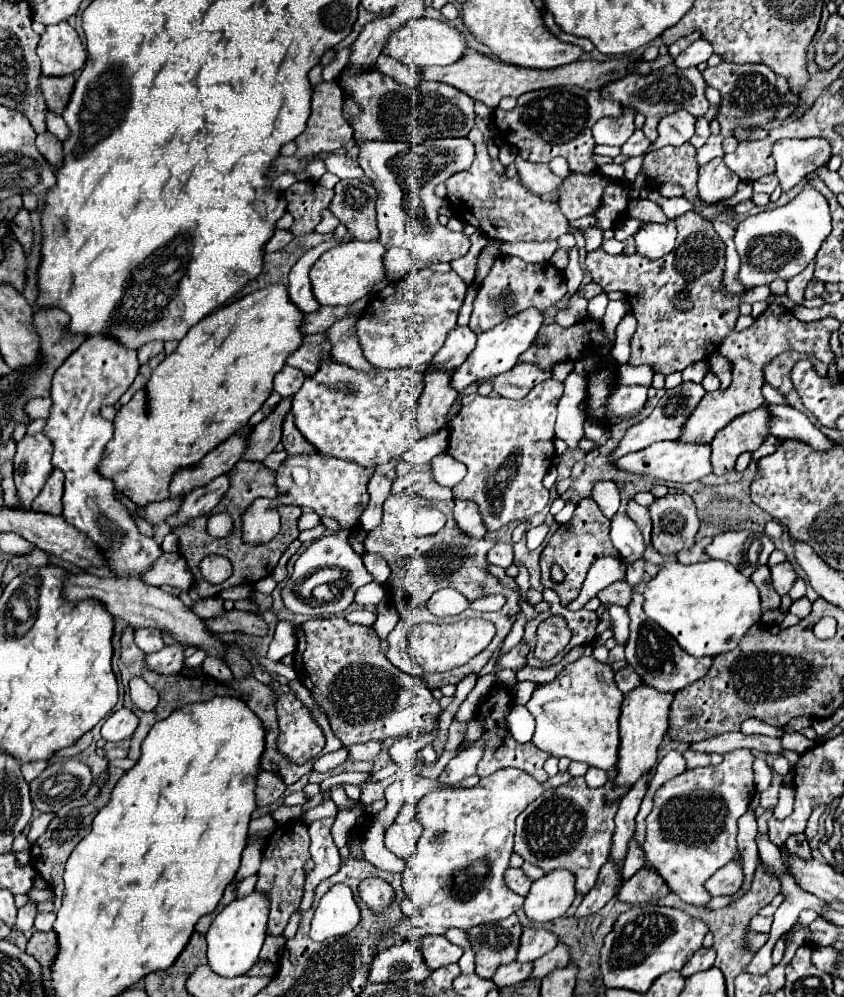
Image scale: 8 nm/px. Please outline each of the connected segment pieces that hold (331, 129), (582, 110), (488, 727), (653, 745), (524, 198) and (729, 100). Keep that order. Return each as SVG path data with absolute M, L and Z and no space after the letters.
M321 81L313 87L313 99L311 99L311 117L307 123L307 129L297 137L297 153L295 157L313 157L321 151L333 151L339 147L347 147L353 141L353 129L343 119L343 91L339 85Z
M559 87L559 89L539 89L523 93L517 99L517 107L503 111L497 107L493 111L493 123L501 133L501 139L515 149L529 149L531 161L549 163L553 157L561 155L569 161L571 171L587 173L597 165L591 161L593 155L593 135L591 127L601 117L621 117L623 109L611 101L603 101L599 91L587 91L581 87Z
M497 687L497 689L491 689L491 693L481 701L479 705L479 711L477 711L477 721L481 723L481 737L477 741L471 741L465 745L471 747L471 745L483 745L483 757L481 757L481 777L487 777L491 771L495 769L503 769L503 767L515 767L515 769L523 769L527 771L531 777L535 777L539 783L547 781L547 773L543 769L543 763L551 757L549 753L537 749L533 743L519 743L513 739L511 731L509 731L509 723L507 723L507 717L511 713L511 709L515 707L515 701L513 701L513 695L509 689L503 689L503 687Z
M641 683L633 691L629 691L621 705L621 719L619 719L619 733L621 733L621 745L619 745L619 769L615 775L615 781L621 783L619 795L635 783L643 771L649 771L657 763L657 747L663 741L663 735L669 729L669 711L673 703L673 693L663 693L647 683Z
M471 129L467 135L475 147L477 155L473 165L463 171L455 173L455 177L449 177L445 181L447 185L447 199L451 203L453 213L481 229L489 239L497 241L555 241L559 235L569 233L571 227L567 219L563 217L557 203L543 203L537 195L529 193L519 177L505 179L505 167L499 161L491 161L487 155L487 145L483 143L483 133L479 129Z
M721 63L717 67L707 67L703 71L705 83L715 87L721 93L721 103L719 103L719 113L717 113L717 121L721 125L721 135L719 137L709 137L707 143L697 151L697 161L701 165L709 163L715 157L723 157L723 139L733 137L733 131L737 127L743 129L757 129L761 125L767 125L773 119L783 119L789 117L791 113L795 113L799 101L795 101L795 97L791 97L791 93L787 91L787 81L779 75L775 75L767 65L759 65L757 63Z

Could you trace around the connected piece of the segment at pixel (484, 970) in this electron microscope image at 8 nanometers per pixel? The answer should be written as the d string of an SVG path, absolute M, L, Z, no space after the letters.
M511 915L501 921L477 925L467 931L475 951L475 971L483 979L491 979L497 967L517 959L521 945L521 921L517 915Z

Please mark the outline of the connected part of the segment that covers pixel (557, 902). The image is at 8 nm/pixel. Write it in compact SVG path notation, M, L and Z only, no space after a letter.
M553 869L533 881L523 909L535 923L553 921L567 913L575 895L575 875L567 869Z

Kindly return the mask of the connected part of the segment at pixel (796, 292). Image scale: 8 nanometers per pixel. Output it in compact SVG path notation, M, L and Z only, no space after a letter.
M813 265L807 267L803 273L791 277L791 281L787 281L787 297L789 297L795 305L803 305L803 301L805 301L803 293L805 293L805 287L807 287L807 283L809 283L811 279L813 279Z

